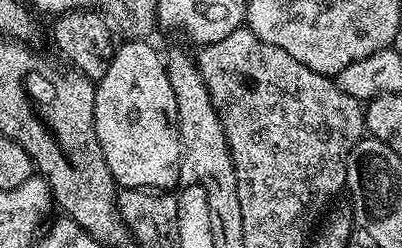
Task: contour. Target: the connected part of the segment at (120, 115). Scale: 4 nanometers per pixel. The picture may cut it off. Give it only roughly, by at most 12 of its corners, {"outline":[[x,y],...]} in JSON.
{"outline":[[126,41],[94,89],[94,128],[122,189],[179,186],[166,60]]}

